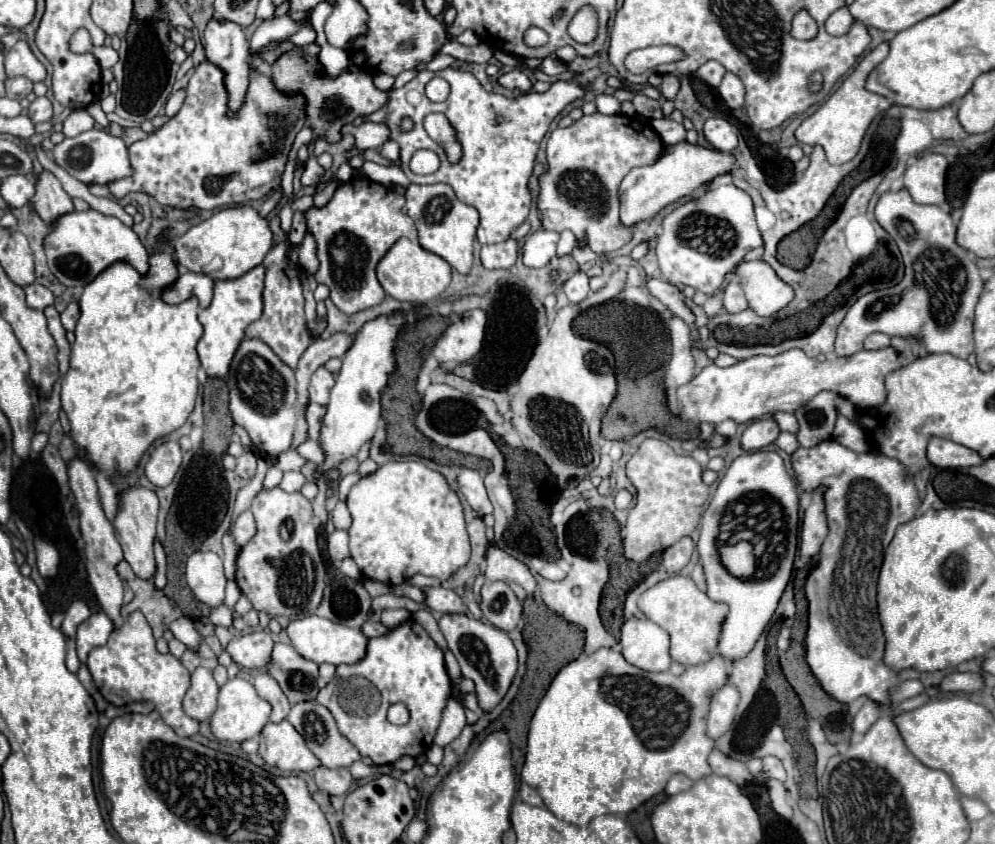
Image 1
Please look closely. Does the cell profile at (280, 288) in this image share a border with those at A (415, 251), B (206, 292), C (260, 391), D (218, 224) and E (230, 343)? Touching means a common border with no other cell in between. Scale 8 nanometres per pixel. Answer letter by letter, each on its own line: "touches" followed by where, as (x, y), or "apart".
A: apart
B: apart
C: touches (272, 350)
D: touches (266, 253)
E: touches (261, 301)

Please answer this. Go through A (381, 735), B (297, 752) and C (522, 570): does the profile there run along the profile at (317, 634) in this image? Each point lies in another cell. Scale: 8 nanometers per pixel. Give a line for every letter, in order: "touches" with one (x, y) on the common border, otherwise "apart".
A: touches (359, 660)
B: apart
C: apart

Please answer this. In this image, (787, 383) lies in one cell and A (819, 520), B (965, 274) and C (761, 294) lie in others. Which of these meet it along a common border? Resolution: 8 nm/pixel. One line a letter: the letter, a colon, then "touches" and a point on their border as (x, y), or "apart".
A: apart
B: touches (849, 354)
C: apart

